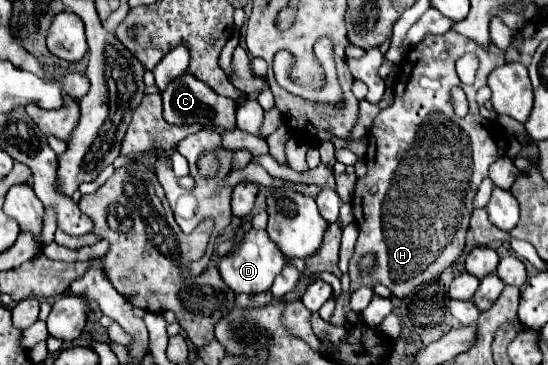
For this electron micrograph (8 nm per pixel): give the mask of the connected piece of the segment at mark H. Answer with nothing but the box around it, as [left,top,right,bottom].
[329,30,507,326]

